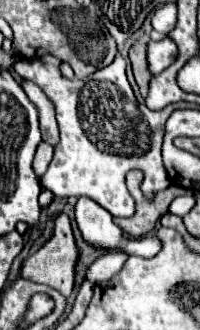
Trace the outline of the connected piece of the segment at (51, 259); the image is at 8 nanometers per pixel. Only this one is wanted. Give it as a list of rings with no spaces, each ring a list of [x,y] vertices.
[[[60,212],[56,216],[56,234],[24,262],[22,276],[52,286],[64,296],[72,294],[74,270],[78,262],[78,246],[72,234],[70,218]]]

